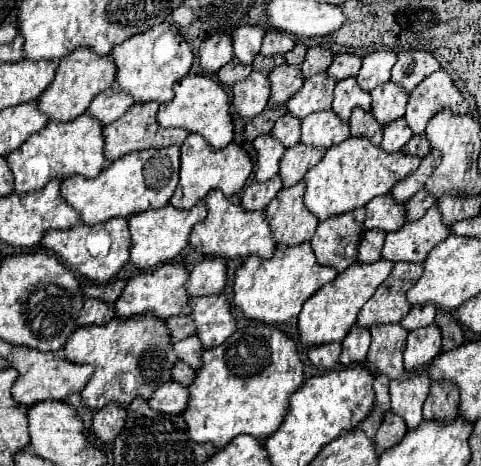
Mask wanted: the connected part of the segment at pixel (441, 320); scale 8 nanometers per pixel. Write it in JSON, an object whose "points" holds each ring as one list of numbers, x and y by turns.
{"points":[[439,309,437,317,435,317,435,325,443,333,443,351,453,351,465,343,463,327,459,327,459,323,455,321,455,317,449,311]]}

